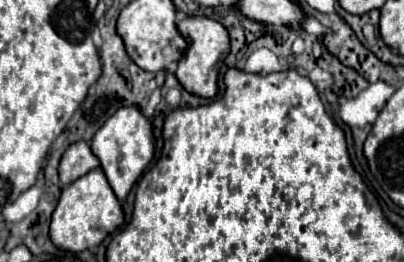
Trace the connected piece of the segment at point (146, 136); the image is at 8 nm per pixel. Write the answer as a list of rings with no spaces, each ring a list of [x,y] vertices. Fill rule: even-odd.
[[[120,107],[120,111],[116,111],[112,119],[106,119],[100,131],[96,131],[92,139],[92,151],[100,159],[110,187],[122,201],[154,157],[154,133],[150,119],[144,117],[140,107]]]

